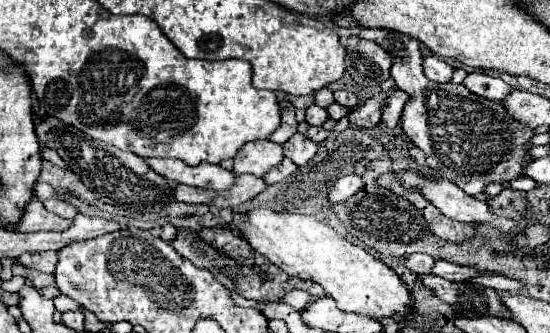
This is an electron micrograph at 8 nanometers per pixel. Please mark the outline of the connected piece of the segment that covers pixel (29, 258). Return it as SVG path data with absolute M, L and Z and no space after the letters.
M42 251L42 253L22 253L18 263L22 263L24 267L32 267L36 271L42 273L54 273L56 267L56 251Z

